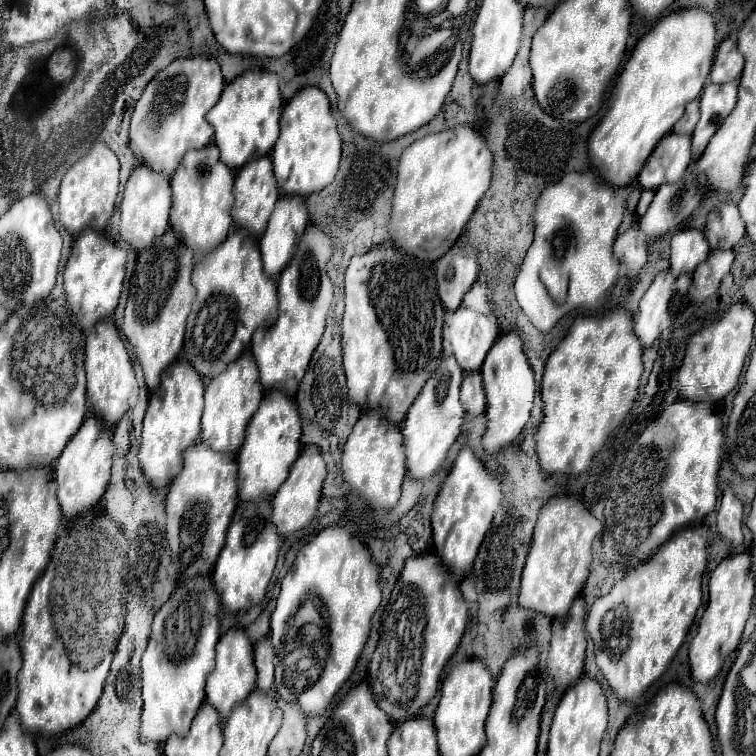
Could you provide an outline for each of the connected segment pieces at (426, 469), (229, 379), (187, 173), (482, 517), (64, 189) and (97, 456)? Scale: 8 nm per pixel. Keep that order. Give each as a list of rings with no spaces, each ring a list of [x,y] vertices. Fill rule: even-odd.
[[[444,356],[440,360],[438,370],[430,376],[420,396],[414,400],[406,414],[406,422],[402,428],[404,434],[404,450],[406,450],[406,468],[414,480],[432,478],[446,460],[450,446],[456,442],[460,434],[460,426],[464,422],[464,408],[458,400],[460,382],[464,372],[460,370],[454,358]]]
[[[244,352],[228,370],[218,374],[216,378],[210,380],[206,386],[206,404],[204,404],[204,414],[202,414],[202,440],[210,440],[214,450],[220,452],[236,452],[244,438],[246,438],[246,428],[252,418],[252,414],[258,410],[260,401],[264,397],[264,390],[258,380],[258,370],[256,370],[256,360],[252,358],[250,352]]]
[[[208,144],[200,150],[190,150],[180,164],[180,170],[176,170],[172,176],[170,224],[196,256],[206,256],[226,240],[232,228],[232,184],[234,170],[220,160],[220,152],[214,144]]]
[[[464,446],[436,496],[434,512],[432,512],[434,552],[438,554],[440,562],[448,566],[450,572],[462,574],[462,576],[472,572],[474,560],[478,556],[478,548],[492,524],[494,512],[500,506],[500,500],[502,500],[500,482],[488,474],[488,470],[474,456],[470,446]]]
[[[96,142],[86,156],[82,156],[62,178],[58,204],[60,204],[60,222],[72,234],[78,236],[82,230],[92,228],[102,232],[112,216],[116,194],[120,186],[120,164],[118,156],[104,144]]]
[[[88,416],[84,420],[84,426],[76,432],[72,442],[68,442],[68,446],[60,454],[54,470],[56,474],[54,478],[58,484],[58,500],[64,516],[74,518],[98,504],[98,500],[104,496],[106,486],[110,482],[112,454],[114,454],[114,446],[108,430],[100,420],[96,420],[94,416]]]

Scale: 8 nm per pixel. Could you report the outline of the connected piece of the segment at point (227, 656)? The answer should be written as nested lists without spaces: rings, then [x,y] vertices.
[[[230,628],[216,646],[216,668],[206,678],[206,702],[216,708],[222,720],[226,720],[232,708],[244,702],[246,696],[254,690],[254,682],[256,682],[256,666],[252,662],[252,642],[242,630]]]

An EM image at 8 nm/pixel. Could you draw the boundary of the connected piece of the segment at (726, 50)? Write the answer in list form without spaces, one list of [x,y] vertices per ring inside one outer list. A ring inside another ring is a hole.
[[[724,38],[716,52],[716,60],[710,72],[710,82],[724,84],[730,80],[738,80],[742,76],[742,70],[744,70],[744,56],[740,54],[732,38]]]

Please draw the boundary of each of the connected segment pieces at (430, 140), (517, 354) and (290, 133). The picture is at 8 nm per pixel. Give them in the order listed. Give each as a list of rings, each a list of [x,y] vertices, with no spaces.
[[[470,126],[426,134],[410,144],[398,166],[388,234],[398,248],[420,260],[434,262],[458,240],[478,200],[490,184],[492,154],[482,136]]]
[[[508,332],[508,334],[502,334],[494,342],[494,346],[490,348],[490,352],[484,360],[484,366],[480,368],[480,374],[482,374],[482,382],[484,382],[486,400],[488,400],[488,404],[486,404],[488,406],[486,408],[488,426],[484,432],[484,448],[486,448],[486,452],[498,452],[500,448],[504,448],[512,440],[516,440],[518,434],[522,432],[522,428],[526,426],[526,422],[530,418],[534,394],[536,394],[534,374],[526,360],[518,334]]]
[[[318,86],[302,88],[284,108],[280,118],[280,136],[270,156],[282,194],[310,196],[324,190],[336,176],[342,154],[342,138],[330,112],[328,96]]]

